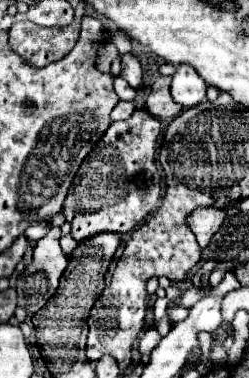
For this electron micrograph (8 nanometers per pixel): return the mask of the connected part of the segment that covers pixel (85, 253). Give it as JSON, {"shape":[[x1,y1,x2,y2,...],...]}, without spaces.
{"shape":[[109,231,97,233,97,235,77,243,77,247,73,249,73,255,69,259,69,265,59,281,55,295,31,319,37,329,37,337,39,337,37,343,39,345,45,345,45,341,47,341,45,337,57,337,57,331,59,331,59,337,63,337,63,333,61,333,63,329,67,331,71,327,81,327,81,329,87,327,89,311,95,305,97,297,105,289,105,273,115,257,119,243,121,243,121,233,109,233]]}

